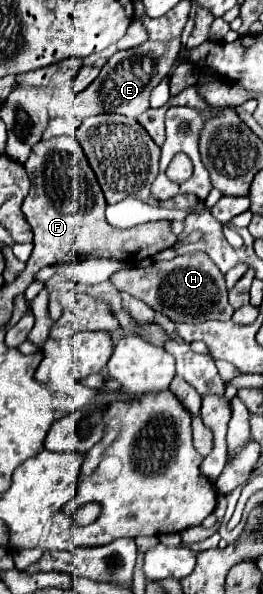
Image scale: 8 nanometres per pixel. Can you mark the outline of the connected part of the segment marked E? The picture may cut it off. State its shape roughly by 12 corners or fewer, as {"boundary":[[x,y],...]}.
{"boundary":[[180,41],[116,51],[72,101],[86,119],[138,119],[170,73]]}

